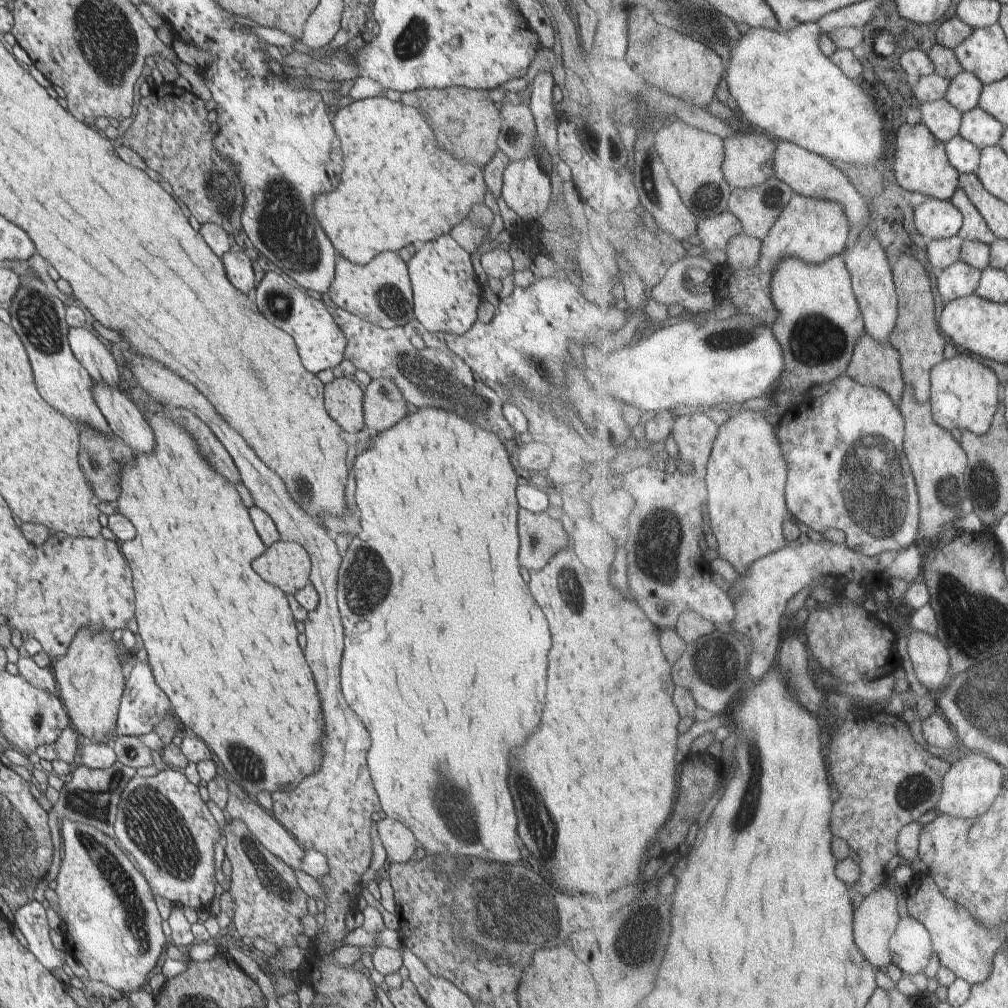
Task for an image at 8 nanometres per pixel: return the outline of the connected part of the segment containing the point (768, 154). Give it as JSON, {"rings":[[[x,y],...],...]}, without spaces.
{"rings":[[[743,132],[725,140],[727,158],[724,164],[728,181],[737,188],[750,189],[760,184],[764,184],[770,178],[776,177],[776,152],[778,152],[779,142],[774,138],[764,134],[764,132]]]}

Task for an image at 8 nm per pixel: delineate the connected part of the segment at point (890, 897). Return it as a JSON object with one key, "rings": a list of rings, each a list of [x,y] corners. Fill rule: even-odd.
{"rings":[[[888,884],[880,887],[875,893],[866,897],[857,912],[857,941],[865,952],[865,955],[877,967],[883,968],[895,963],[892,952],[892,939],[896,936],[898,928],[902,923],[902,912],[900,912],[900,896],[894,888]]]}

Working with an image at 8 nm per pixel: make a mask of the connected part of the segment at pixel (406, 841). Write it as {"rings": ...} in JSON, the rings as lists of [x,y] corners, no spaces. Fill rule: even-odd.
{"rings":[[[387,817],[378,823],[378,836],[386,850],[387,865],[409,862],[420,844],[402,822]]]}

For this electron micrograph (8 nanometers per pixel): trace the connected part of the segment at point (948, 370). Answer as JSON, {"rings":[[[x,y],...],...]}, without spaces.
{"rings":[[[958,354],[951,360],[936,366],[933,371],[933,404],[936,421],[944,428],[962,432],[970,430],[984,436],[990,434],[1000,412],[1002,380],[998,372],[969,354]]]}

